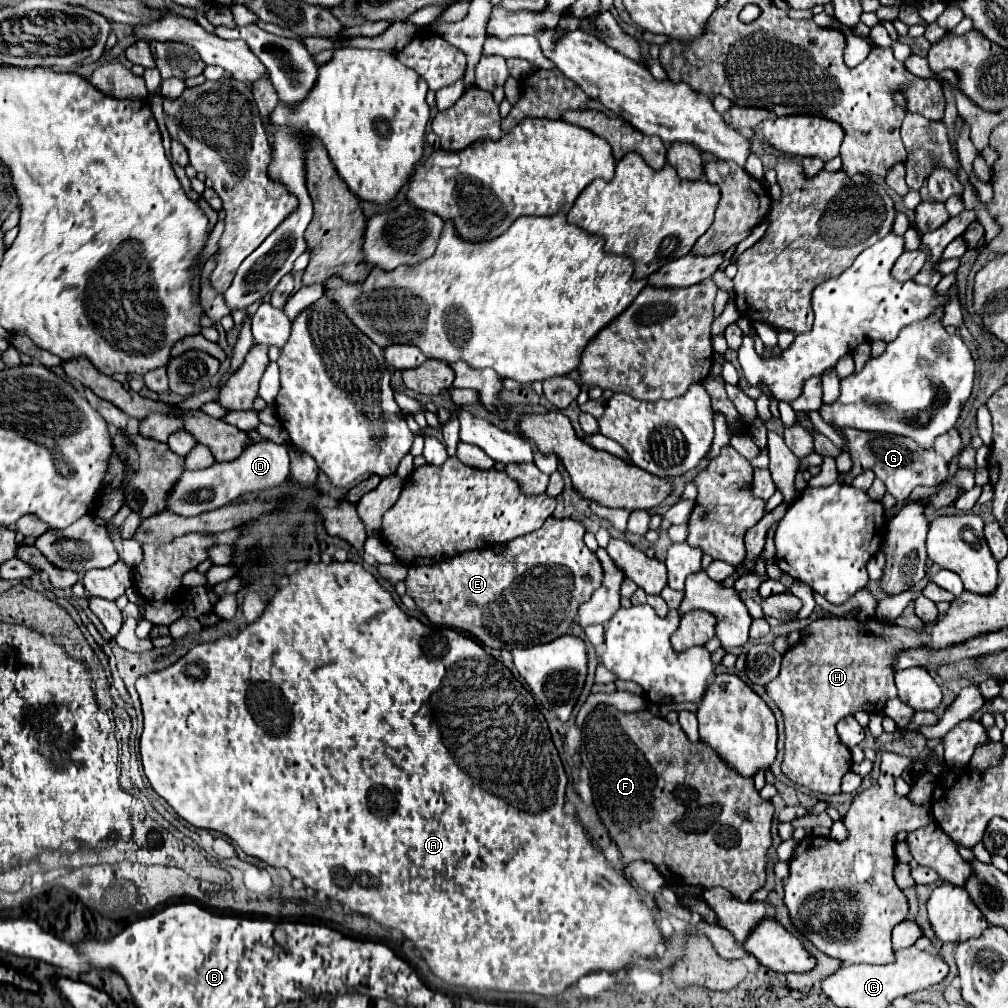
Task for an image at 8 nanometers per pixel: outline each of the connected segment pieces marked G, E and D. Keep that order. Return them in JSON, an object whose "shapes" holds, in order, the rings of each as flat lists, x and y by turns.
{"shapes":[[[845,428,843,432,849,440,849,454,853,458,853,468,849,474,839,474,837,482,851,484,859,472,873,470,875,476,879,480,883,480,887,492,891,492,895,496,895,500,897,500,895,510,899,510,905,504,905,500,909,498,909,494,917,486,937,486,937,484,945,482,947,474,949,474,951,458,963,450,963,440,955,428,943,436,937,436,937,440,933,442,933,448,929,448,929,450,921,448,915,440,911,440,907,436,881,434,881,432,861,432,855,428]],[[549,516,545,524,525,536,519,536,505,544,503,552,483,548,477,552,463,552,441,564,409,568,407,572,407,594,425,612,431,624,455,628,479,640,489,648,531,648,537,644,551,642,571,628,577,620,577,610,591,594,601,586,603,570,593,552,583,542,585,528,573,518]],[[269,440,253,444,233,462,217,462,213,464,213,468,185,472,185,476,177,482,177,488,173,488,173,500,169,502,169,510,181,516,197,516,201,512,221,508,243,494,275,488,281,482,285,482,287,476,289,476,287,446]]]}

